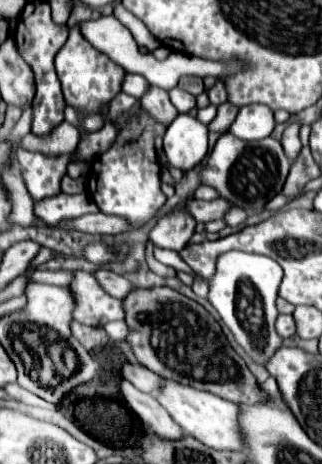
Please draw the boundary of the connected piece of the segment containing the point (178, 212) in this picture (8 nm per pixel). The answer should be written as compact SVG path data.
M193 195L183 199L181 203L177 203L177 207L171 209L165 217L161 217L157 221L157 225L151 229L149 239L157 247L179 251L179 249L183 249L189 243L189 239L195 233L195 225L197 225L193 215L185 209L185 203L189 199L193 199Z

